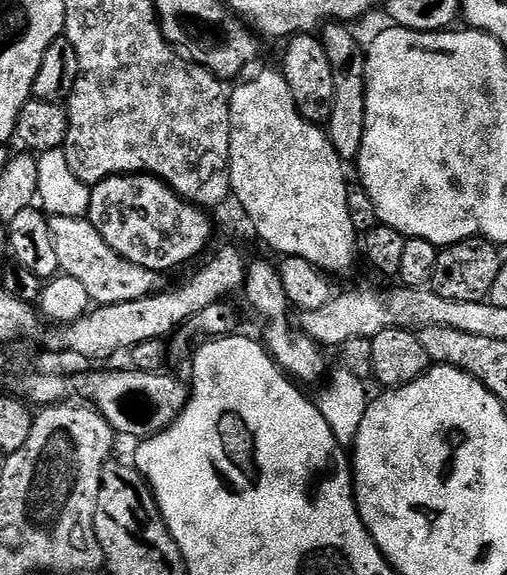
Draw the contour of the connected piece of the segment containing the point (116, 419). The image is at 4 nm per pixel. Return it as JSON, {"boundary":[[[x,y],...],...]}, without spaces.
{"boundary":[[[96,371],[84,379],[84,395],[91,406],[116,432],[117,436],[129,435],[135,441],[143,441],[164,431],[184,411],[188,403],[190,387],[187,382],[175,379],[159,371]]]}

